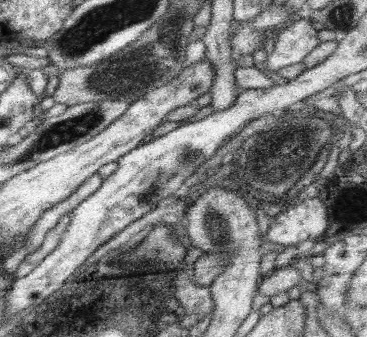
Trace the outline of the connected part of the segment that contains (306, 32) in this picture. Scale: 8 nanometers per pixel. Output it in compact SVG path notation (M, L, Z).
M310 19L295 20L277 33L274 48L265 59L268 72L302 61L321 42L310 22Z

